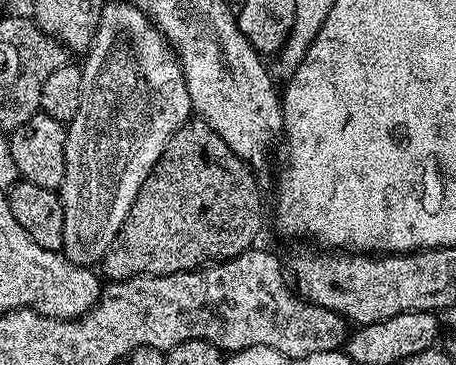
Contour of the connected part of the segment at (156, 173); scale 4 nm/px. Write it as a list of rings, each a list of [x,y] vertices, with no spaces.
[[[198,116],[188,118],[184,126],[177,128],[177,132],[173,132],[158,164],[152,168],[145,184],[141,184],[141,188],[137,192],[137,200],[133,200],[133,208],[129,208],[129,216],[125,216],[125,224],[121,224],[113,244],[109,244],[109,248],[105,252],[101,263],[102,277],[112,282],[124,282],[130,278],[156,278],[166,274],[180,274],[186,270],[200,269],[208,264],[228,262],[229,259],[236,258],[238,254],[252,249],[256,245],[255,237],[258,236],[259,229],[263,226],[263,198],[259,195],[259,186],[251,174],[254,174],[252,167],[240,160],[231,151],[229,144],[225,144],[225,140],[221,140],[221,136],[217,136],[217,132],[213,132],[213,128],[209,128],[209,124],[205,124]]]

